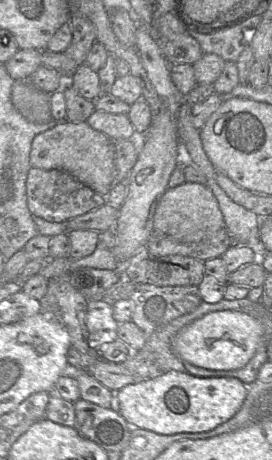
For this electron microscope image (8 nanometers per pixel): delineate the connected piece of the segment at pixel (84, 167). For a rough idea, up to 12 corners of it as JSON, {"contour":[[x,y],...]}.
{"contour":[[60,122],[32,141],[30,164],[67,171],[107,196],[113,140],[85,122]]}

